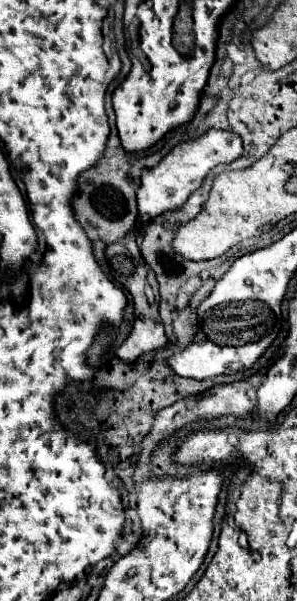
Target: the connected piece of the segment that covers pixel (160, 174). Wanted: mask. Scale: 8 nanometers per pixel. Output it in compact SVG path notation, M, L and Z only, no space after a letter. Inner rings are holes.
M209 129L201 137L193 141L177 143L167 157L163 157L155 167L143 169L141 185L137 189L137 205L141 219L155 219L159 213L177 209L187 201L187 197L201 187L201 181L209 173L209 169L235 161L243 151L243 143L231 131L223 129Z

